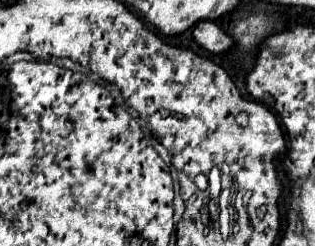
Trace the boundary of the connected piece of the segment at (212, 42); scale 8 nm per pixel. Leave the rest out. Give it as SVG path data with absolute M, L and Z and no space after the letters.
M199 21L193 27L193 39L211 53L223 53L231 47L231 37L221 31L213 21Z

